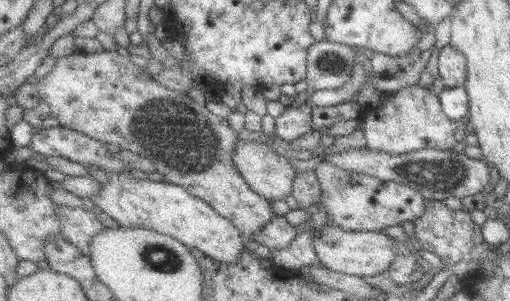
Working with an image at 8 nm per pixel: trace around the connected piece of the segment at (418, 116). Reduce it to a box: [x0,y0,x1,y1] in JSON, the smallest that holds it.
[358,83,465,154]

